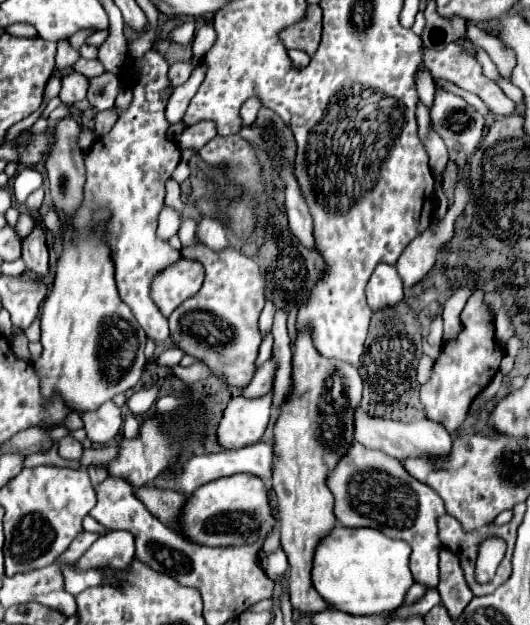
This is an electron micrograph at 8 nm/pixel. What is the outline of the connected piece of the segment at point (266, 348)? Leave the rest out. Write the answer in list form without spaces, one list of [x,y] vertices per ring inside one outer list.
[[[264,337],[262,345],[260,345],[260,355],[256,359],[256,369],[260,369],[262,363],[270,359],[270,353],[272,353],[272,337]]]

